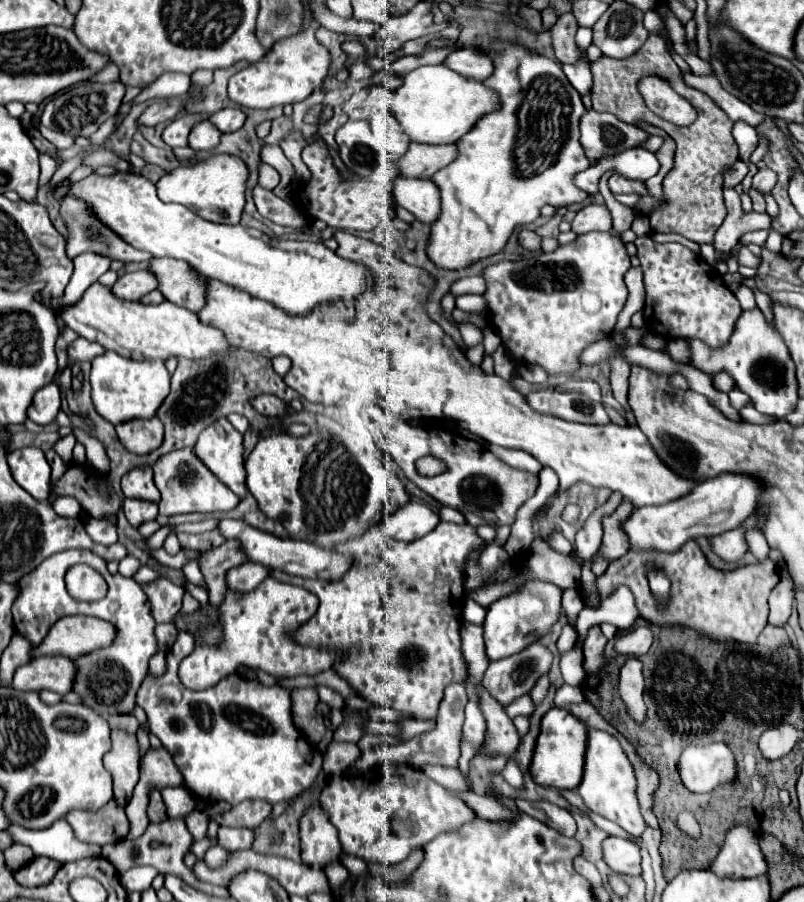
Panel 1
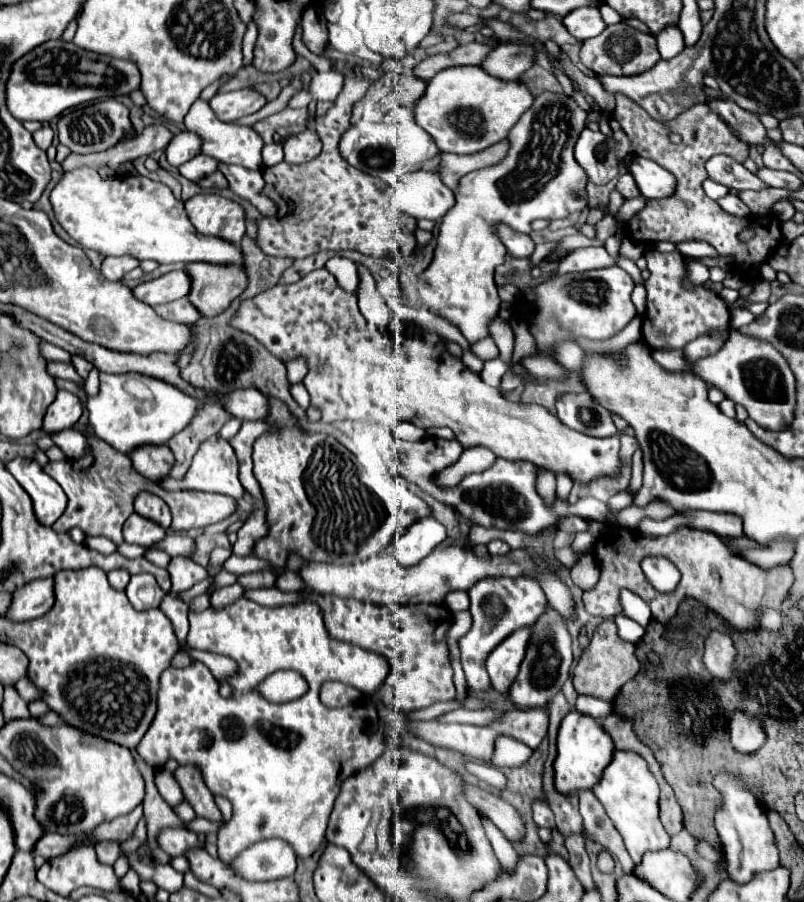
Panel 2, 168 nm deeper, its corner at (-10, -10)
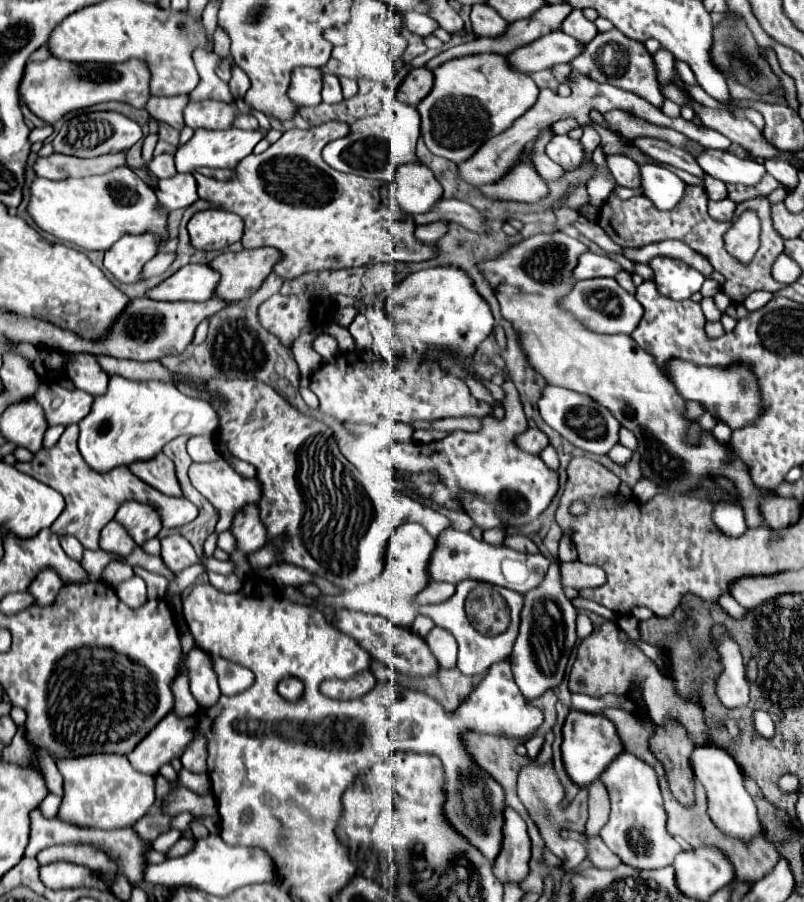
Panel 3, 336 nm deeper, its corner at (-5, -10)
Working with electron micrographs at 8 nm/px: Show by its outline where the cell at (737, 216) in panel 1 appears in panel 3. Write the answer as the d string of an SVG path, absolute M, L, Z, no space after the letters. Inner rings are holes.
M730 198L720 200L720 202L714 202L714 200L708 202L708 212L716 220L732 220L734 210L736 210L736 204Z

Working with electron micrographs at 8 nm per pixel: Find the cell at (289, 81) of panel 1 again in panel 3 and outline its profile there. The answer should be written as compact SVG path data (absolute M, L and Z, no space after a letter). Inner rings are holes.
M238 98L234 102L220 102L220 100L192 102L184 108L184 122L190 128L226 130L226 128L232 128L232 122L240 114L253 115L257 118L261 128L266 131L271 129L268 118L263 113L250 108L242 98Z

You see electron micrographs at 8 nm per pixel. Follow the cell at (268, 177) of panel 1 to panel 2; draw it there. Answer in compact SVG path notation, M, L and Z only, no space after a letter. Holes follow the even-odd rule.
M199 98L195 102L195 106L191 106L191 110L185 116L185 128L201 138L201 154L211 156L223 164L239 164L239 166L245 166L251 170L261 170L261 166L263 166L263 162L261 162L261 148L263 148L261 136L249 126L225 124L225 122L217 120L205 100Z

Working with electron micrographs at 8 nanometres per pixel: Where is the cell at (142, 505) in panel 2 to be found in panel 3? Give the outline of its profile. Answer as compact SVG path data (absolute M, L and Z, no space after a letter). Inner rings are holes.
M124 502L116 512L116 520L128 530L138 546L162 530L160 514L154 510L154 506L142 502Z

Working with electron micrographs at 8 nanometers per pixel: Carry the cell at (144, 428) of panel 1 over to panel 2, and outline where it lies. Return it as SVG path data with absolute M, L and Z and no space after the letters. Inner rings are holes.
M143 446L129 454L133 468L149 478L151 482L161 482L173 468L173 452L167 446Z

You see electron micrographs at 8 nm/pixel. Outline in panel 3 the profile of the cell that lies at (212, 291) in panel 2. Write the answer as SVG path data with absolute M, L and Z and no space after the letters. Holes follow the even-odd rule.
M256 248L242 252L224 252L208 266L220 274L214 296L226 302L238 302L258 290L262 278L270 274L278 260L278 250Z

